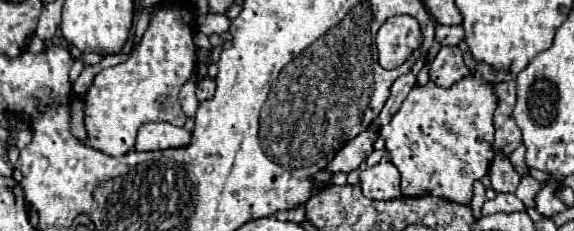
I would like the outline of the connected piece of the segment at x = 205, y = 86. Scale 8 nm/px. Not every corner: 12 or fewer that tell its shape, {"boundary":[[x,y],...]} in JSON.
{"boundary":[[215,79],[197,81],[197,99],[205,101],[215,93]]}

